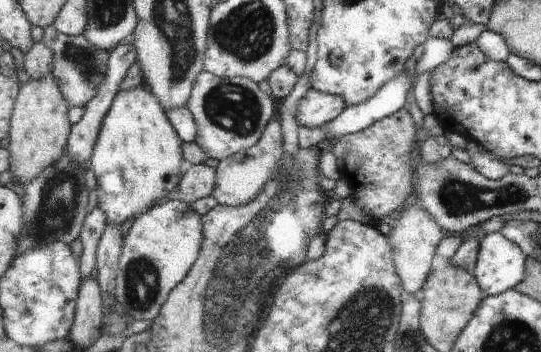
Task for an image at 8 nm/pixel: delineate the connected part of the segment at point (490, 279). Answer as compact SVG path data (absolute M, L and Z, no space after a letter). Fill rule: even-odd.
M488 233L478 243L471 274L486 295L512 289L524 278L525 256L504 235Z

